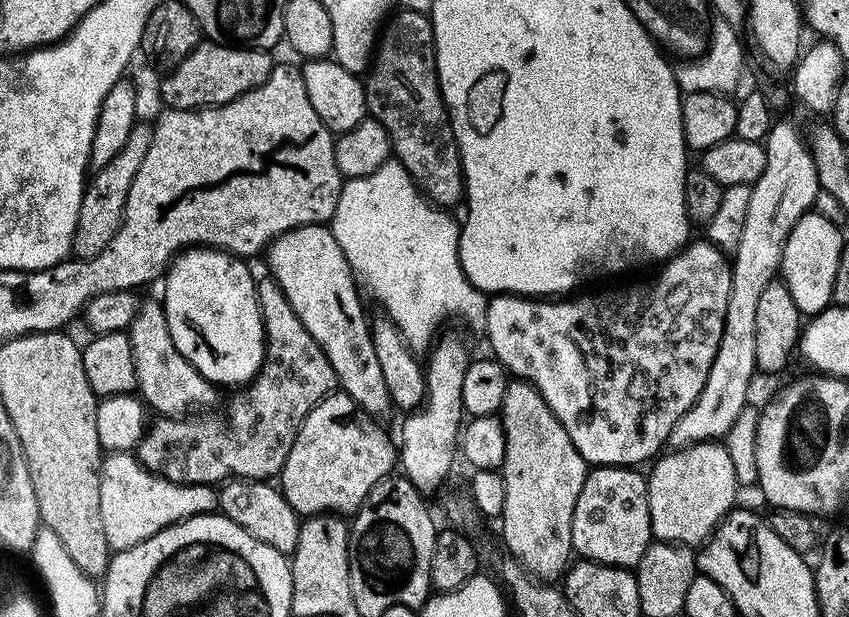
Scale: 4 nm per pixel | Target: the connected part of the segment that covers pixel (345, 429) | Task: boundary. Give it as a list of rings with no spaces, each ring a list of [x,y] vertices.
[[[334,390],[325,400],[319,400],[300,423],[300,429],[287,452],[284,469],[280,471],[278,487],[284,493],[286,502],[290,502],[290,506],[301,517],[317,514],[355,514],[364,504],[370,490],[374,490],[376,483],[385,480],[397,467],[398,448],[393,437],[391,440],[383,427],[372,430],[377,421],[372,419],[371,422],[366,422],[366,419],[362,420],[362,414],[363,411],[354,402],[354,398],[350,398],[350,394]]]

